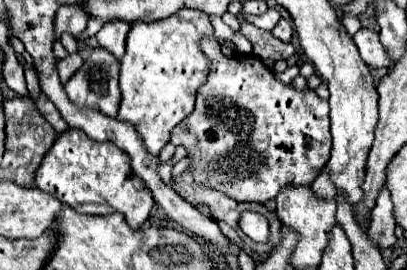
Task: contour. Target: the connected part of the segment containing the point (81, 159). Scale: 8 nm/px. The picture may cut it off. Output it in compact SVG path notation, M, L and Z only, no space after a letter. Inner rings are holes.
M68 129L56 139L36 171L36 185L46 193L56 195L78 213L124 213L132 229L140 229L154 207L150 189L130 167L130 157L114 143L98 143L88 139L88 135L80 129Z

